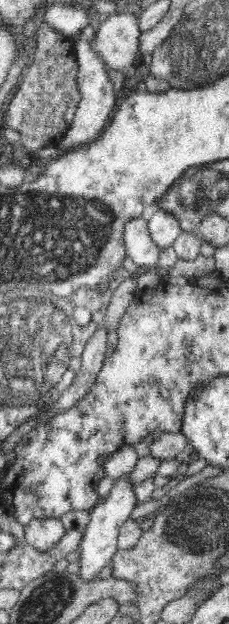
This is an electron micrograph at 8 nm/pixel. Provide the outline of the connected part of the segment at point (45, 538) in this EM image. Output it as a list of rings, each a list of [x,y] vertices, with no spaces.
[[[39,519],[24,528],[24,542],[39,551],[48,551],[66,533],[60,519]]]

